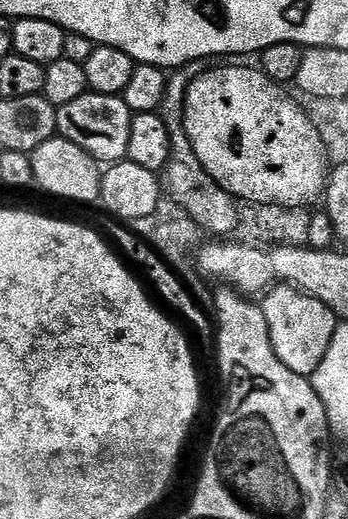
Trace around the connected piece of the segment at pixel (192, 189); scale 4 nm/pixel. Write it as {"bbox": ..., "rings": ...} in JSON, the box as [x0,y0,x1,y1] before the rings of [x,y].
{"bbox":[160,57,235,235],"rings":[[[205,57],[199,61],[193,61],[187,65],[181,65],[173,70],[169,76],[174,80],[174,89],[168,95],[168,103],[162,103],[160,115],[164,119],[164,127],[168,127],[170,136],[170,158],[165,169],[160,174],[160,184],[165,196],[184,209],[195,220],[202,231],[219,235],[221,231],[231,229],[234,226],[235,216],[233,206],[226,197],[224,187],[220,183],[212,183],[212,175],[204,171],[200,159],[196,159],[196,151],[188,139],[188,131],[184,123],[183,109],[178,103],[178,89],[189,89],[191,83],[200,75],[204,75],[209,69],[215,68],[216,61],[213,57]]]}

